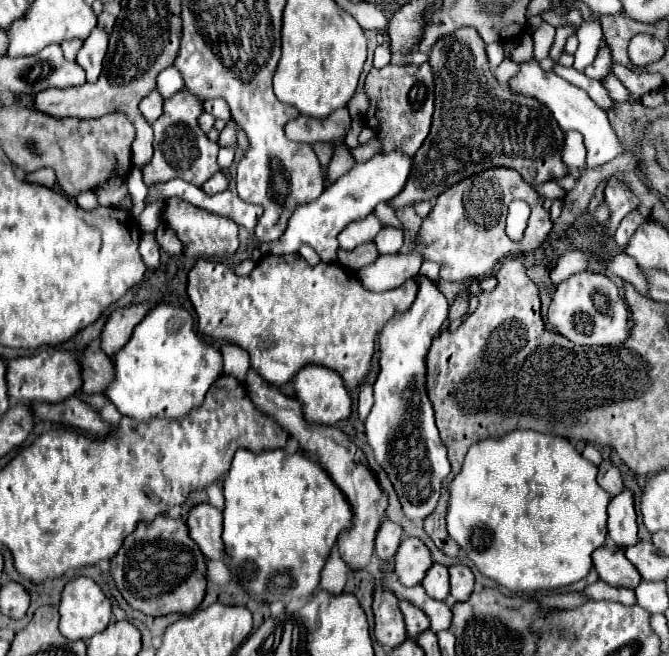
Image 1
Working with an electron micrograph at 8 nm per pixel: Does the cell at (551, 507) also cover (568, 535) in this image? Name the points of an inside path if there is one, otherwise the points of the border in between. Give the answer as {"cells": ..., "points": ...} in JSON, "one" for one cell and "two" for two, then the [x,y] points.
{"cells":"one","points":[[560,521]]}

